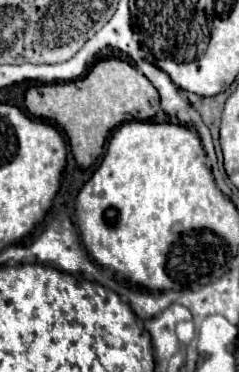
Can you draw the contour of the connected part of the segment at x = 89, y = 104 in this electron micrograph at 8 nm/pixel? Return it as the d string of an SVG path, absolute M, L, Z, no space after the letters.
M108 59L94 65L94 69L78 81L36 85L26 93L26 109L40 119L56 121L70 143L70 151L80 169L90 167L104 149L108 133L124 121L148 121L156 115L160 97L154 85L140 75L132 65L120 59Z

